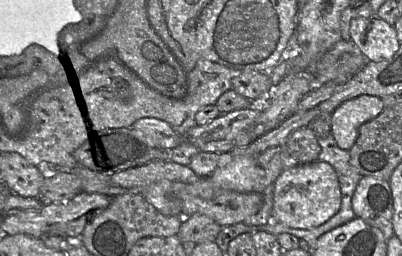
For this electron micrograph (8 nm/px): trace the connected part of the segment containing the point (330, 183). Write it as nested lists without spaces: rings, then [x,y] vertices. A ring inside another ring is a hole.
[[[321,161],[284,169],[273,187],[272,220],[289,228],[313,229],[333,215],[341,206],[341,190],[334,168]]]

